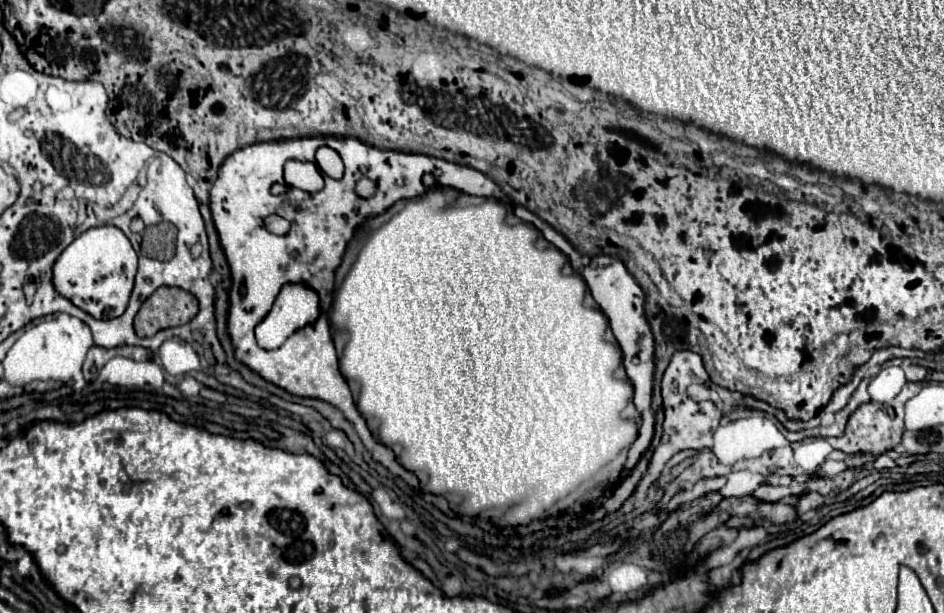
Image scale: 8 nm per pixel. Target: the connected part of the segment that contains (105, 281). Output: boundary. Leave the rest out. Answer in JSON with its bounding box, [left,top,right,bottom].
[53,226,137,318]

